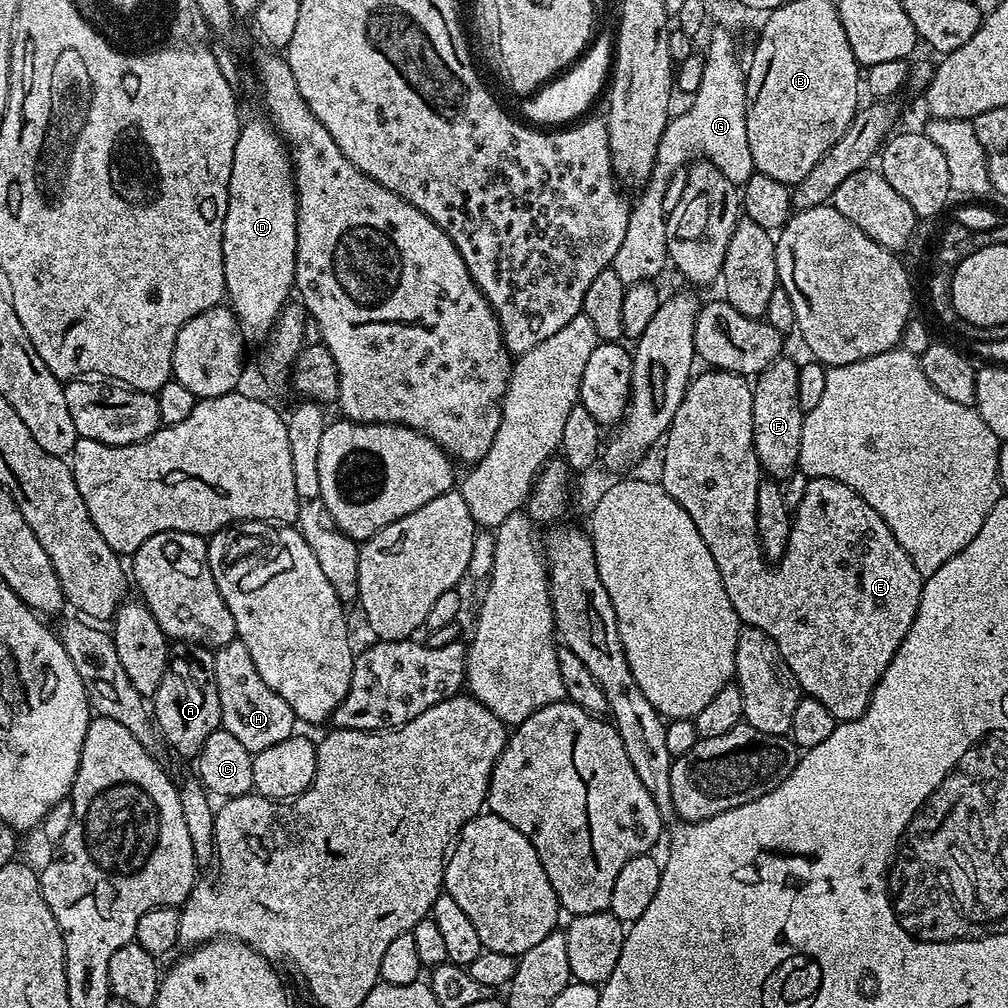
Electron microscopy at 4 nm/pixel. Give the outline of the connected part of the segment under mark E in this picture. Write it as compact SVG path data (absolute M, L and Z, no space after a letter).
M704 370L701 376L700 373L693 375L692 379L688 381L688 389L684 391L684 397L678 406L678 410L674 410L674 418L662 440L663 448L664 465L660 468L659 483L664 485L664 489L670 494L670 498L674 498L674 502L678 502L682 506L682 510L686 510L686 514L690 514L690 518L694 518L694 526L698 526L698 534L702 534L714 562L720 567L726 598L730 598L730 602L736 613L740 615L741 621L747 627L762 630L766 634L770 634L770 638L774 638L774 646L778 646L786 666L790 666L790 670L804 696L822 702L822 706L826 706L826 710L830 710L830 714L834 714L834 718L838 722L856 720L866 710L872 692L876 689L876 683L882 678L886 666L890 666L902 638L906 638L906 634L916 617L918 602L924 589L924 580L919 570L914 566L914 562L910 562L910 554L906 554L906 550L902 550L902 546L898 546L890 526L886 526L886 522L882 522L878 510L866 506L866 502L862 498L858 498L858 494L854 494L854 490L850 490L850 486L842 486L842 482L838 482L829 476L818 476L809 479L805 497L802 498L802 502L793 513L788 549L785 550L785 554L779 563L770 566L760 552L759 540L756 537L756 507L758 506L758 488L762 473L754 450L752 384L736 372Z

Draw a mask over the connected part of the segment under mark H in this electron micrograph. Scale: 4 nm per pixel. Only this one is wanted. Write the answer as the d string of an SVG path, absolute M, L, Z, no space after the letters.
M240 639L231 640L226 646L215 649L214 682L218 682L218 702L220 703L220 722L223 731L234 734L242 746L250 753L266 750L266 746L278 746L286 738L297 731L298 721L294 710L286 706L286 698L278 698L266 682L262 682L262 674L258 674L258 666L254 666L254 658L250 658L250 650Z

